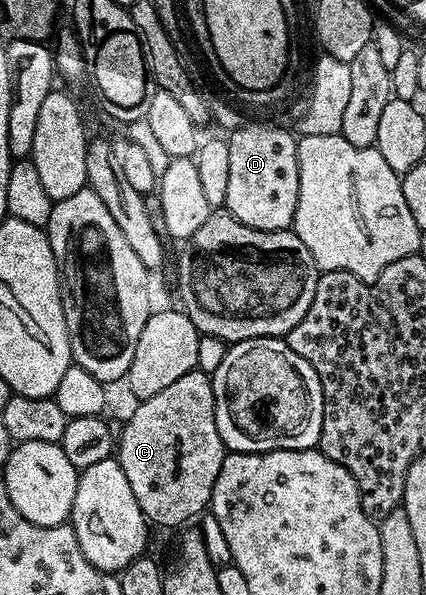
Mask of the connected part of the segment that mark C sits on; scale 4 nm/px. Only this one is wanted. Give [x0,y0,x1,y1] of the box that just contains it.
[118,370,226,529]

